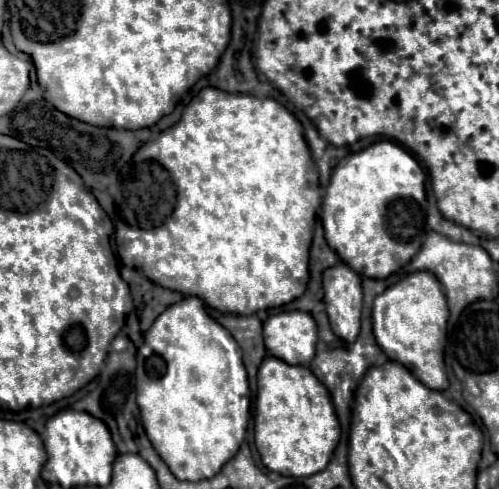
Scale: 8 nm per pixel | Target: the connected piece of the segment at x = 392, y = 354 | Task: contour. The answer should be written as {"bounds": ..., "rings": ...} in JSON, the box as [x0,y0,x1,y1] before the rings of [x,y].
{"bounds":[372,271,448,391],"rings":[[[416,271],[388,287],[374,299],[372,323],[374,337],[388,359],[402,363],[414,377],[418,377],[426,387],[444,391],[448,389],[444,365],[444,348],[446,344],[446,321],[448,305],[442,285],[436,275],[430,271]]]}

